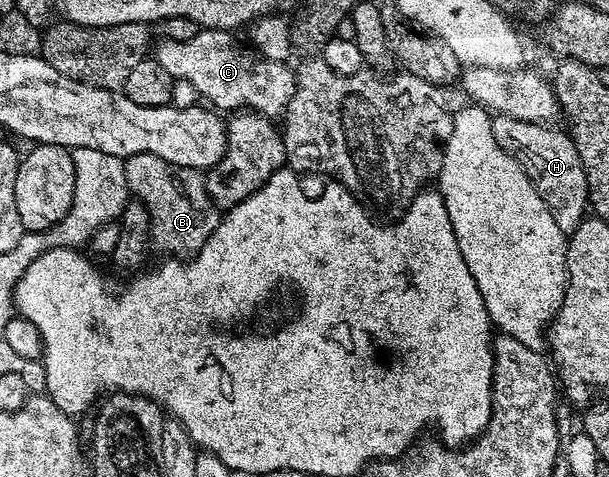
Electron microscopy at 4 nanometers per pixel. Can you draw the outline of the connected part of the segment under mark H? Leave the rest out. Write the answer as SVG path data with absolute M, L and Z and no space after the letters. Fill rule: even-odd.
M495 114L493 120L496 141L507 151L517 152L534 188L540 197L544 197L556 225L560 225L560 229L569 237L581 225L582 220L587 218L590 201L584 165L580 161L580 153L576 153L573 138L565 130L557 131L554 125L529 123L500 114Z

